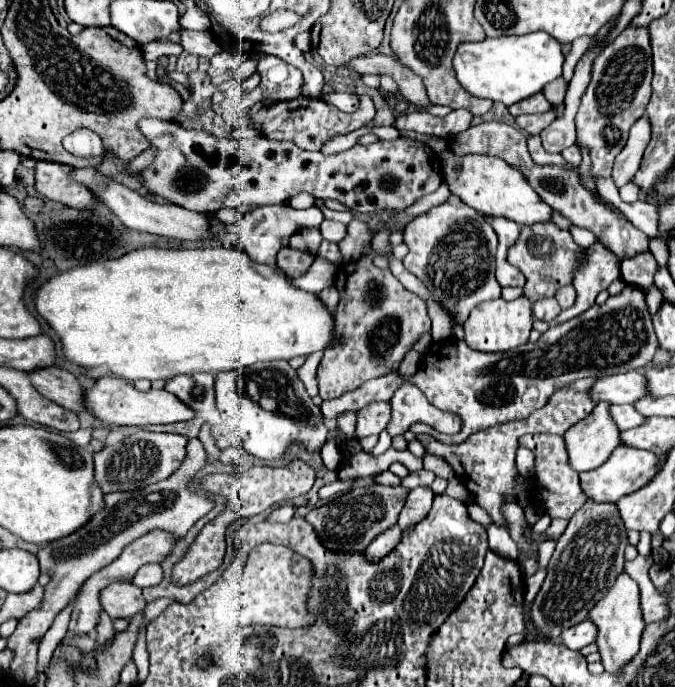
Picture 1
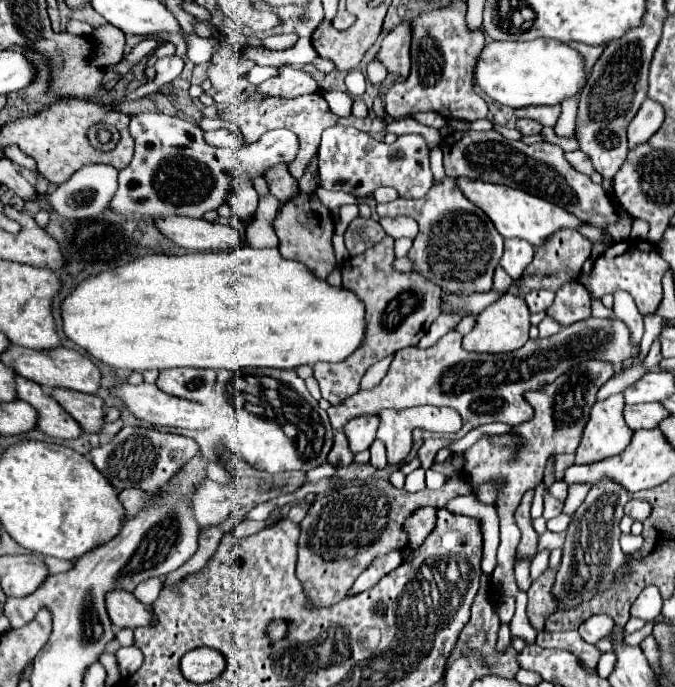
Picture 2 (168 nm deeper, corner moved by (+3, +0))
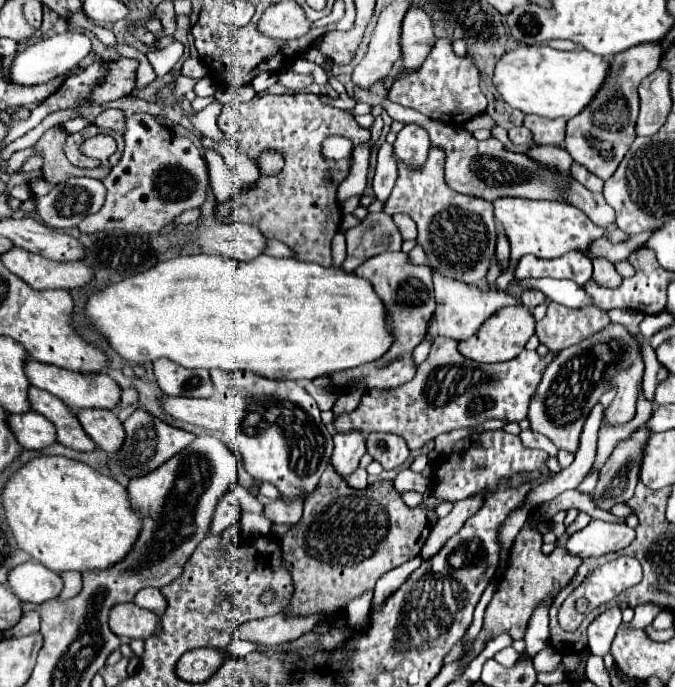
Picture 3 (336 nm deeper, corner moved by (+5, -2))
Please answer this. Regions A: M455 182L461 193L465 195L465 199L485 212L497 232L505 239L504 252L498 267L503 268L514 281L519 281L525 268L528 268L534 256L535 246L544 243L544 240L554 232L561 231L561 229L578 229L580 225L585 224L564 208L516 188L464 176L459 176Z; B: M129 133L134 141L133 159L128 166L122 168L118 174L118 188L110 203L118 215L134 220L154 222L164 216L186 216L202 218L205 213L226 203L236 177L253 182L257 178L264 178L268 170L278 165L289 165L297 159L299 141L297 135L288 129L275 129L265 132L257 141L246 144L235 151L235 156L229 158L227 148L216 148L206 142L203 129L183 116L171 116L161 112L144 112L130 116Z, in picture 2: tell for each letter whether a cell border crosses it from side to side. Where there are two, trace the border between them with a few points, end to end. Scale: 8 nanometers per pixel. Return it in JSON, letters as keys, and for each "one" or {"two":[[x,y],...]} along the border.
{"A":{"two":[[505,239],[513,236],[524,239],[534,246]]},"B":"one"}

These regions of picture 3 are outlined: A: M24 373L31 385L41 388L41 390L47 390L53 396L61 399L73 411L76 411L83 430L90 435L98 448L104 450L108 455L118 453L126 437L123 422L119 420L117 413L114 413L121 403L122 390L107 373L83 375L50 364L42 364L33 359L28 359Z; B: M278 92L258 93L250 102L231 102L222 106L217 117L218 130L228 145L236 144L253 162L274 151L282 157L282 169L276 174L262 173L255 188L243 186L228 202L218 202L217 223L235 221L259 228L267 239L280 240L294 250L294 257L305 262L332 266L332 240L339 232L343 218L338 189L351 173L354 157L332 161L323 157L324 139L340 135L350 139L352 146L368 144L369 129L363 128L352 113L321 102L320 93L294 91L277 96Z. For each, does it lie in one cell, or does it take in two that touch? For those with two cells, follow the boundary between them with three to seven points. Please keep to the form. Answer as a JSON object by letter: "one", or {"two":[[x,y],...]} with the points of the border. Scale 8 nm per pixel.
{"A":{"two":[[76,411],[86,408],[113,411]]},"B":"one"}

